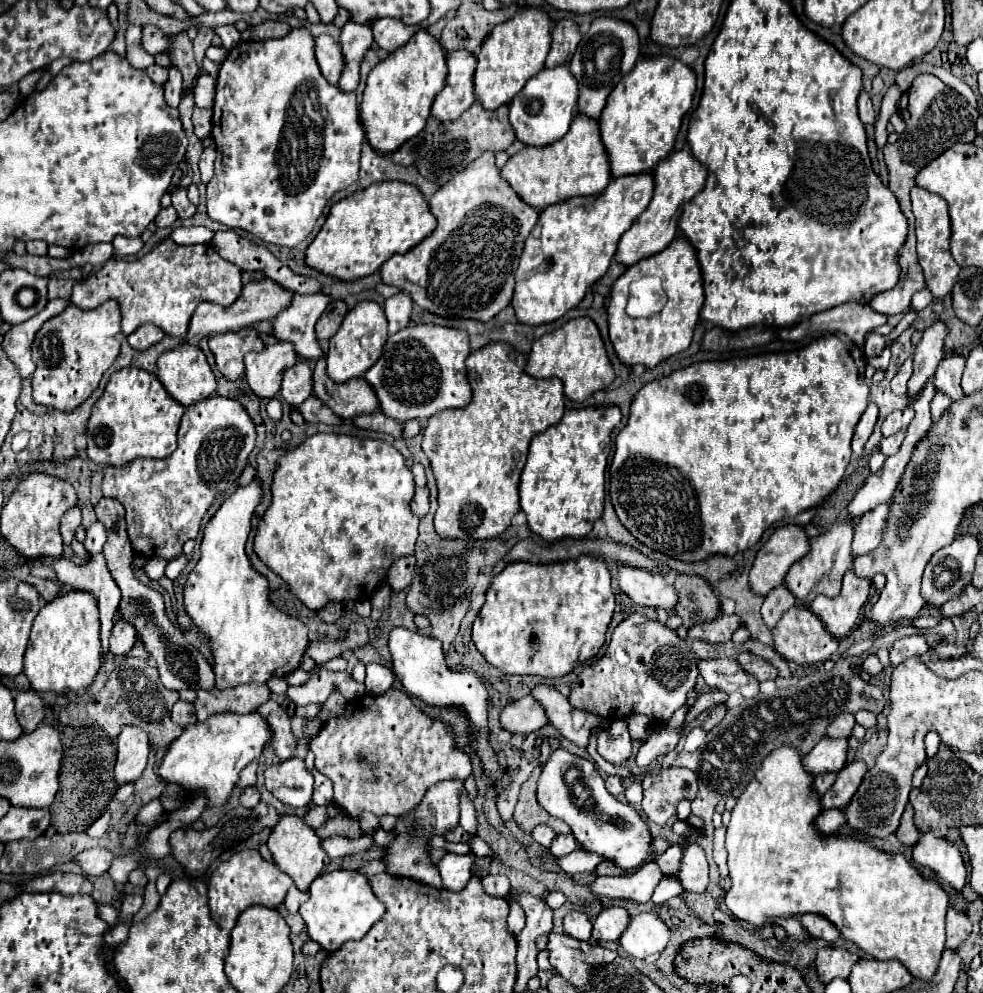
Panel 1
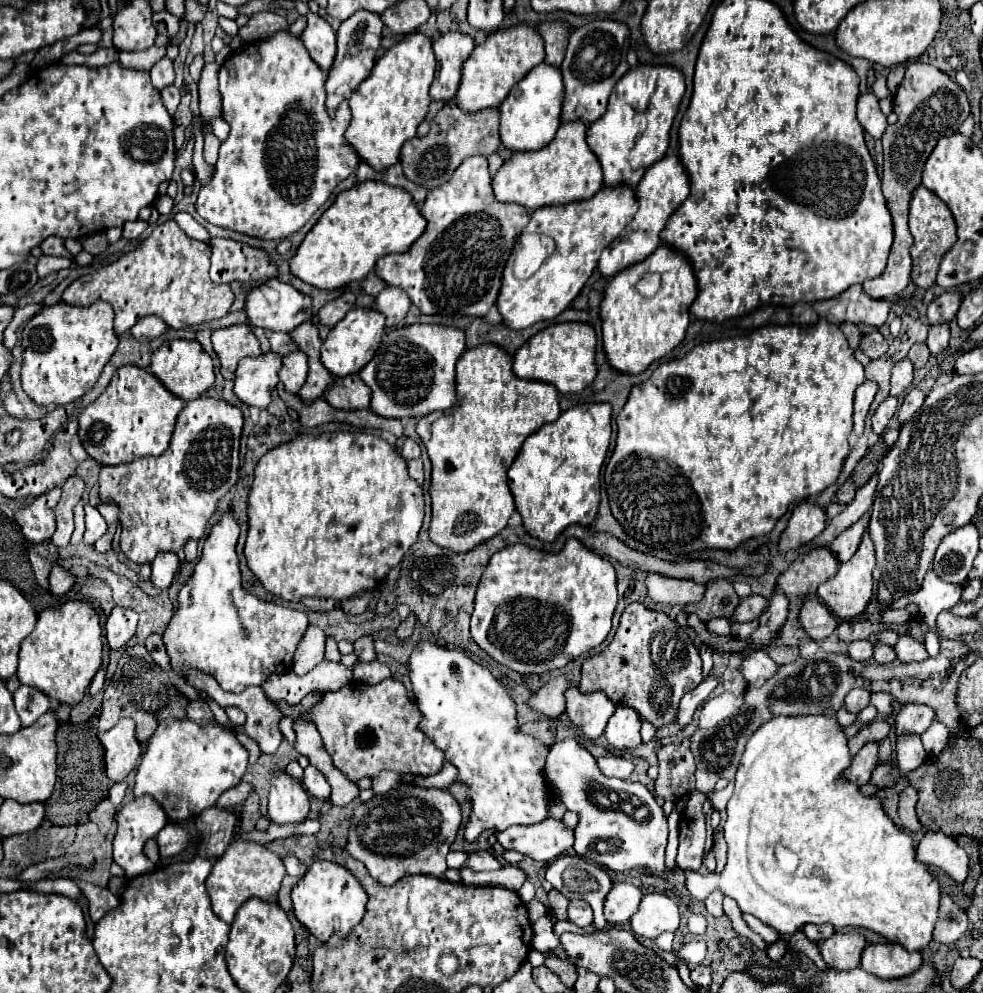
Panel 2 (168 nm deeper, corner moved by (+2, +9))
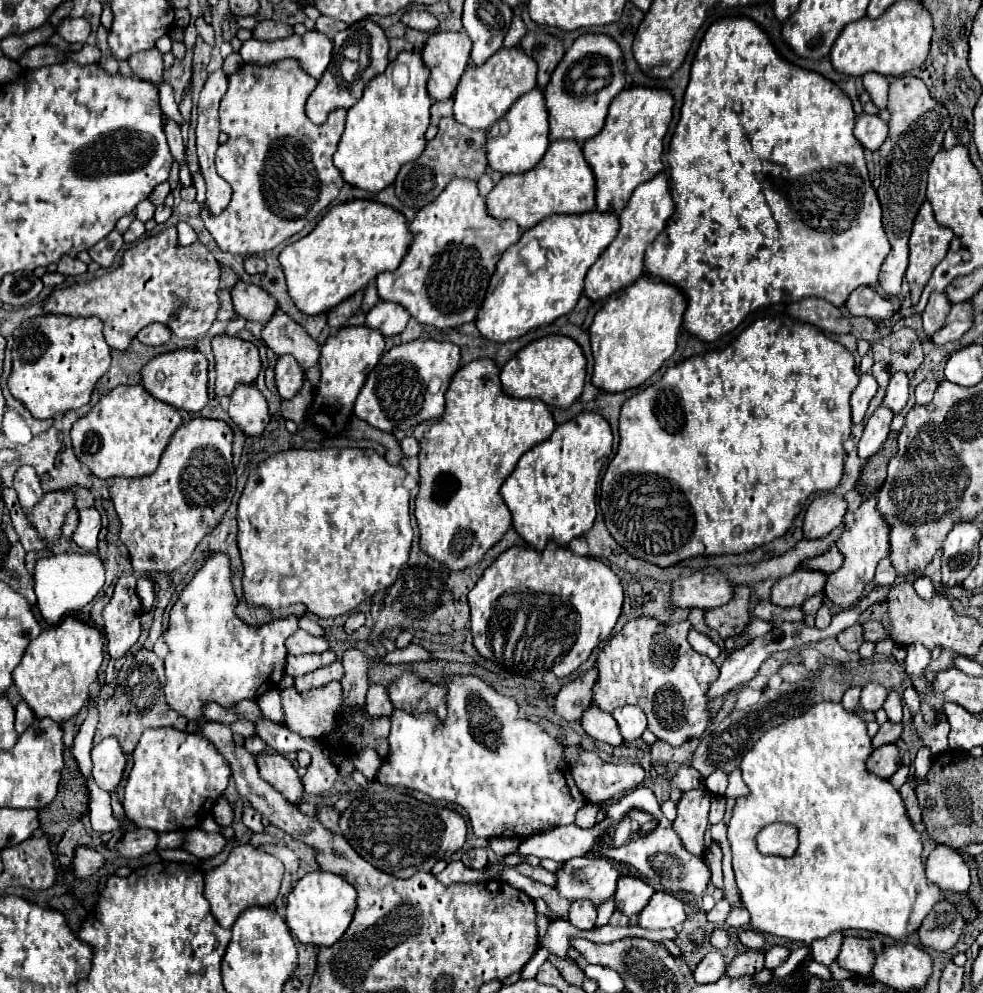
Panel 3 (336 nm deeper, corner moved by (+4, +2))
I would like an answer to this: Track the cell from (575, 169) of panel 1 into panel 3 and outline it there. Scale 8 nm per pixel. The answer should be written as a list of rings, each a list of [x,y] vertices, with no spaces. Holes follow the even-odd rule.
[[[576,141],[550,143],[542,161],[520,175],[504,175],[486,197],[486,211],[496,219],[512,219],[522,231],[556,213],[588,213],[594,209],[594,177]]]

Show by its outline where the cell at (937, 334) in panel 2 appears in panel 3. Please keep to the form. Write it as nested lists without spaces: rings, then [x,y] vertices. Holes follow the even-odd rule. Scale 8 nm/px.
[[[934,291],[932,297],[928,299],[928,305],[922,313],[922,321],[924,321],[924,331],[926,335],[930,337],[934,333],[934,329],[938,329],[942,323],[944,323],[944,317],[948,315],[950,311],[950,305],[948,305],[948,297],[944,291]]]

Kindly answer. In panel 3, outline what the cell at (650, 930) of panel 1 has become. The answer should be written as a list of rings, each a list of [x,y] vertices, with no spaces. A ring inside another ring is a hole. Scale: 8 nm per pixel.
[[[656,891],[650,903],[640,913],[640,927],[644,929],[678,929],[686,919],[684,903],[674,893]]]

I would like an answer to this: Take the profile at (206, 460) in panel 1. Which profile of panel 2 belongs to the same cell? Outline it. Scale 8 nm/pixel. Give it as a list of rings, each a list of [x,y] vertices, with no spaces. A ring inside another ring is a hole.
[[[196,398],[186,402],[184,410],[176,420],[176,430],[170,448],[160,456],[144,456],[128,464],[102,466],[100,470],[100,498],[112,500],[120,506],[120,548],[136,564],[152,562],[158,552],[170,550],[178,552],[188,538],[200,538],[204,534],[206,522],[212,516],[218,500],[236,484],[238,480],[238,452],[244,416],[238,406],[216,400],[216,398]]]

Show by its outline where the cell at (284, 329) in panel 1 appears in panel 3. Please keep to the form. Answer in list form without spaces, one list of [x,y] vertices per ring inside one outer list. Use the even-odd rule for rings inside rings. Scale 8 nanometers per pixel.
[[[238,281],[232,291],[230,291],[234,309],[238,315],[242,315],[244,319],[252,319],[252,321],[268,321],[268,317],[274,313],[274,309],[278,307],[276,299],[272,295],[268,295],[262,287],[254,285],[254,283],[244,283]]]

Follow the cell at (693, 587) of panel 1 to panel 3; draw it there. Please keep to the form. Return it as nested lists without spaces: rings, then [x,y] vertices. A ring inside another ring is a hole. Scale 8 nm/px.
[[[738,587],[734,599],[728,605],[706,611],[706,621],[724,639],[744,633],[746,625],[750,623],[750,587]]]

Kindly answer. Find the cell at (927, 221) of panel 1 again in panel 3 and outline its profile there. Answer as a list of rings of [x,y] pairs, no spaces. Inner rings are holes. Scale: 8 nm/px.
[[[926,201],[914,219],[910,235],[910,265],[906,271],[906,281],[910,285],[910,297],[914,305],[932,277],[934,267],[946,257],[952,235],[952,229],[936,223],[932,207]]]

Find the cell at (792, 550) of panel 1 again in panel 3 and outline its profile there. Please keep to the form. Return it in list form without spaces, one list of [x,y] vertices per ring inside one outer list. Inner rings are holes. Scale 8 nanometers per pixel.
[[[820,495],[816,497],[804,517],[804,535],[806,539],[826,537],[832,529],[836,529],[848,511],[848,503],[842,495]]]

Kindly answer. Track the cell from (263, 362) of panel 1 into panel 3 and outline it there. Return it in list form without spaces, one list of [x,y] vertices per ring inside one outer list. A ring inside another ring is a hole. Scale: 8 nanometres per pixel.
[[[238,385],[230,397],[228,413],[248,437],[262,435],[270,421],[268,403],[256,385]]]

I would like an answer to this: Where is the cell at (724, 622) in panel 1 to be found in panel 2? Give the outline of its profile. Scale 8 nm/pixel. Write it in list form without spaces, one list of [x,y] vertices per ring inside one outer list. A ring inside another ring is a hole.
[[[748,596],[738,602],[738,608],[734,608],[734,614],[730,616],[730,622],[750,622],[756,620],[762,610],[768,606],[768,600],[762,596]]]

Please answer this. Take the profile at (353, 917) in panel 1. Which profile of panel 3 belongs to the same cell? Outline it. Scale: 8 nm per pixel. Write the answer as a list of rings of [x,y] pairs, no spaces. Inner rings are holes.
[[[312,871],[304,875],[288,895],[286,925],[300,943],[330,947],[348,929],[354,909],[356,909],[356,891],[352,889],[352,885],[348,885],[348,881],[344,881],[334,873]]]

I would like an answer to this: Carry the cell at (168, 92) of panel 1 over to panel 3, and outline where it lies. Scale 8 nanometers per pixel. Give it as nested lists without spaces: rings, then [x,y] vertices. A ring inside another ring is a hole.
[[[168,121],[166,127],[166,139],[168,139],[168,145],[170,145],[170,153],[172,157],[186,157],[184,153],[184,141],[182,141],[182,135],[180,135],[180,125]]]

